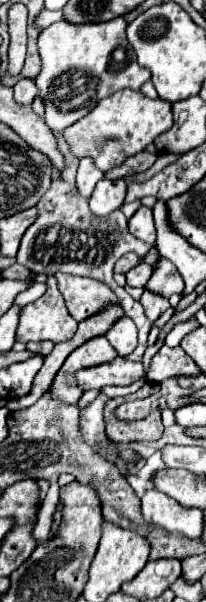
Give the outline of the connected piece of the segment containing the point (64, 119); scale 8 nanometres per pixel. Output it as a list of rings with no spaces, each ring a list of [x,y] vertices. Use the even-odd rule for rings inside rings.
[[[123,17],[105,21],[105,23],[89,23],[89,25],[73,25],[65,19],[61,19],[41,31],[39,55],[43,59],[43,69],[37,75],[37,87],[39,87],[39,95],[45,99],[45,107],[47,107],[45,121],[55,133],[61,133],[75,121],[83,119],[93,109],[91,99],[93,99],[93,105],[97,105],[103,97],[107,97],[119,89],[125,89],[125,87],[141,89],[141,85],[151,79],[149,69],[139,67],[139,63],[137,63],[137,57],[125,37],[125,27],[127,27],[127,21]]]

